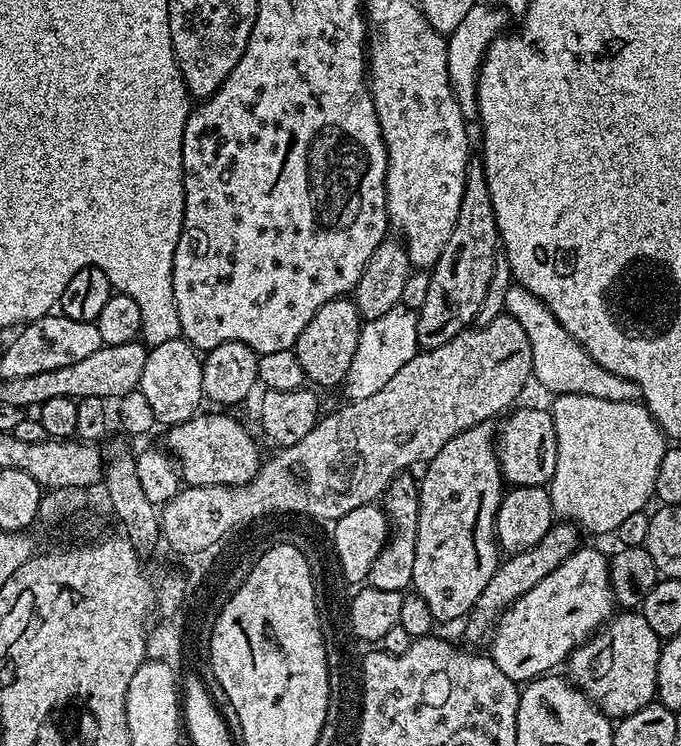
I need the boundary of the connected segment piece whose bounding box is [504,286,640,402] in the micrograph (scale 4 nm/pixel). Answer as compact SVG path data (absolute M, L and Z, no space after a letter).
M511 286L506 291L504 312L514 318L514 322L526 330L526 338L530 338L532 354L532 374L535 383L540 383L546 391L556 396L562 394L590 394L590 398L607 398L610 402L634 402L640 400L640 387L630 378L622 378L622 374L610 374L603 366L598 366L594 358L570 333L554 318L550 309L542 303L530 290L519 286Z

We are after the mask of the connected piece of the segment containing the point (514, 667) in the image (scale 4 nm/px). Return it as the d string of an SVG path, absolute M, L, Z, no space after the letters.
M581 546L558 570L546 574L534 590L526 590L500 615L490 636L490 655L506 678L527 682L559 669L556 667L561 667L579 644L612 619L614 601L608 561L609 557L598 549Z

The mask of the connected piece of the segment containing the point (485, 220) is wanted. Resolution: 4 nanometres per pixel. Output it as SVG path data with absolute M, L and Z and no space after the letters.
M469 159L466 170L466 186L462 194L462 206L458 206L458 222L454 222L454 234L446 242L446 250L432 265L428 289L424 301L418 305L417 342L421 349L427 350L446 346L475 321L479 308L486 298L491 274L498 257L500 232L494 218L494 202L490 200L490 190L486 184L483 163L479 159Z

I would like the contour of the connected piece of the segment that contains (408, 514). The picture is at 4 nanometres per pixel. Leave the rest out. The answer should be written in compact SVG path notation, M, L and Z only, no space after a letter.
M401 474L393 478L390 486L384 491L382 497L384 515L388 518L388 541L384 544L382 554L374 558L374 566L370 566L367 583L378 590L394 590L404 592L412 588L414 578L414 554L416 553L416 531L418 530L418 514L420 513L420 486L417 477L412 474Z

